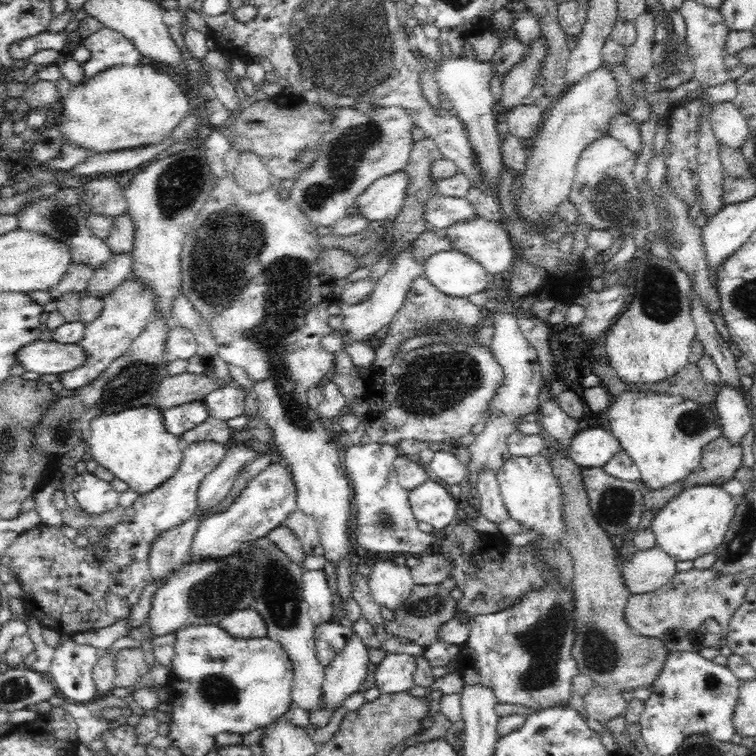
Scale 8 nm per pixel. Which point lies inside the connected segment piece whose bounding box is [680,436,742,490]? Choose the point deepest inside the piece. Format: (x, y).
(720, 460)

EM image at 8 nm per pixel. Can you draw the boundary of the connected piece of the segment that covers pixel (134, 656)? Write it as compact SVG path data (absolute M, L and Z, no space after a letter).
M140 647L117 651L114 667L116 667L116 672L113 687L116 688L134 686L149 670L144 651Z

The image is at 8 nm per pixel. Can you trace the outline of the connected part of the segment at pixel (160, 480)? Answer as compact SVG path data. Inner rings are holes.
M153 403L146 404L136 408L126 408L116 414L100 414L90 422L91 436L86 440L88 442L87 450L92 454L92 458L100 466L108 469L116 478L128 484L128 490L134 492L136 496L150 494L154 488L164 484L168 478L172 478L182 462L184 446L181 438L178 438L166 431L163 419L163 411L158 410Z

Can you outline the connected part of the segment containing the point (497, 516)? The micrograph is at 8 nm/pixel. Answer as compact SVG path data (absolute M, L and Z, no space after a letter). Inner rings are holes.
M482 469L478 471L478 474L474 496L479 515L499 524L509 518L509 516L499 489L496 470Z

